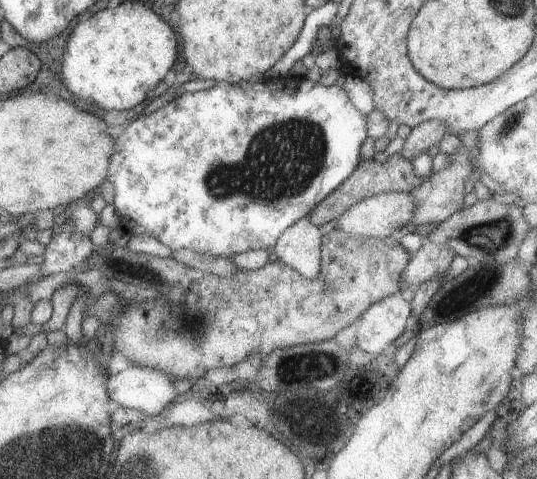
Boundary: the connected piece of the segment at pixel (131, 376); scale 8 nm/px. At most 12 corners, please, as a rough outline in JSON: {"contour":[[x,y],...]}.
{"contour":[[134,366],[110,375],[109,399],[159,418],[174,378]]}

